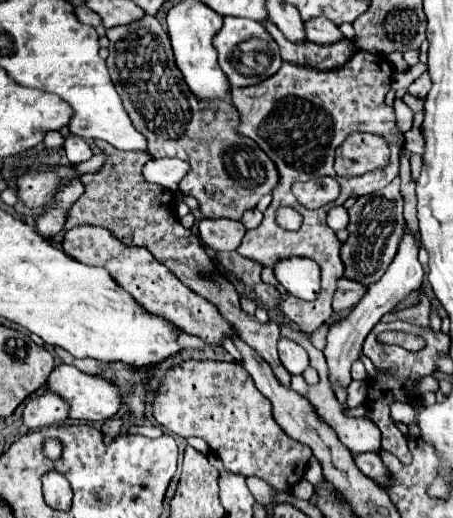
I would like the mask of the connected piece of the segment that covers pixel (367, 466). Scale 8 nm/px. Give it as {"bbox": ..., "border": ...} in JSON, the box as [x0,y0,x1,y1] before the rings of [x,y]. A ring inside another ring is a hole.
{"bbox":[354,453,390,487],"border":[[[362,453],[362,455],[354,455],[354,461],[358,465],[358,469],[370,477],[378,487],[388,487],[390,485],[390,471],[384,467],[382,459],[378,453]]]}

